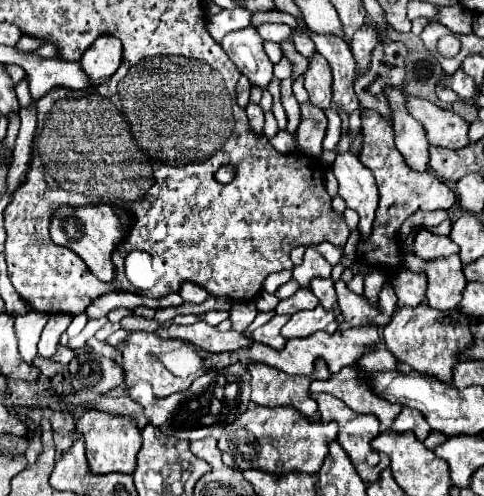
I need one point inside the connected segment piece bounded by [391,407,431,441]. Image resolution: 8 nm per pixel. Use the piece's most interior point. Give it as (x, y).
(407, 420)

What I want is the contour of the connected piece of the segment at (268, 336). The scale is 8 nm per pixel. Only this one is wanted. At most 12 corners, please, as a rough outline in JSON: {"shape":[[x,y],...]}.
{"shape":[[275,315],[269,323],[253,331],[255,341],[273,349],[283,349],[281,335],[289,315]]}

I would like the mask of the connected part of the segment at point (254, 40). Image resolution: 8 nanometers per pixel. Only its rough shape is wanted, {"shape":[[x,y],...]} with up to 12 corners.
{"shape":[[253,27],[221,47],[253,87],[269,87],[273,63]]}

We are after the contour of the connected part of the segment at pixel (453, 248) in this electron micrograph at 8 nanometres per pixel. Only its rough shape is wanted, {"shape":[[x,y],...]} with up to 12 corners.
{"shape":[[427,229],[415,235],[415,255],[423,261],[459,253],[449,237]]}

